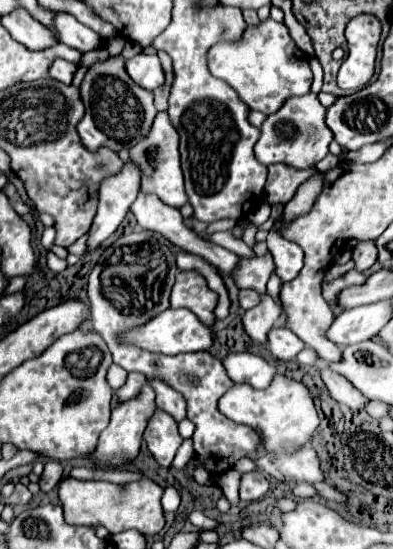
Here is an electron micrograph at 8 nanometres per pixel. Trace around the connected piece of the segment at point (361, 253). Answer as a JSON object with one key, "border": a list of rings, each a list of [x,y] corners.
{"border":[[[359,241],[353,247],[353,261],[355,261],[357,271],[367,271],[377,261],[375,241]]]}

